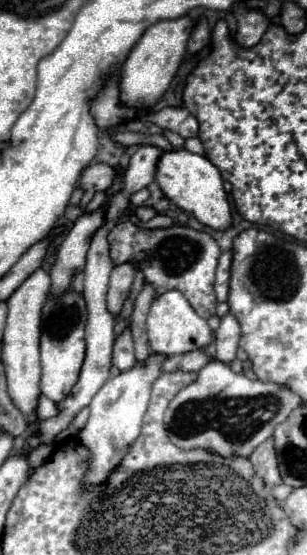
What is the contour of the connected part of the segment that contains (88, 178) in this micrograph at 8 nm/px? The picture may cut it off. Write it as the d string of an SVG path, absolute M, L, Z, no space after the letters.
M104 163L88 165L82 171L82 177L80 177L80 187L84 191L80 207L86 207L90 203L90 199L94 197L96 191L106 191L106 177L108 177L108 187L110 187L112 181L114 181L114 173L116 173L114 167L104 165Z

